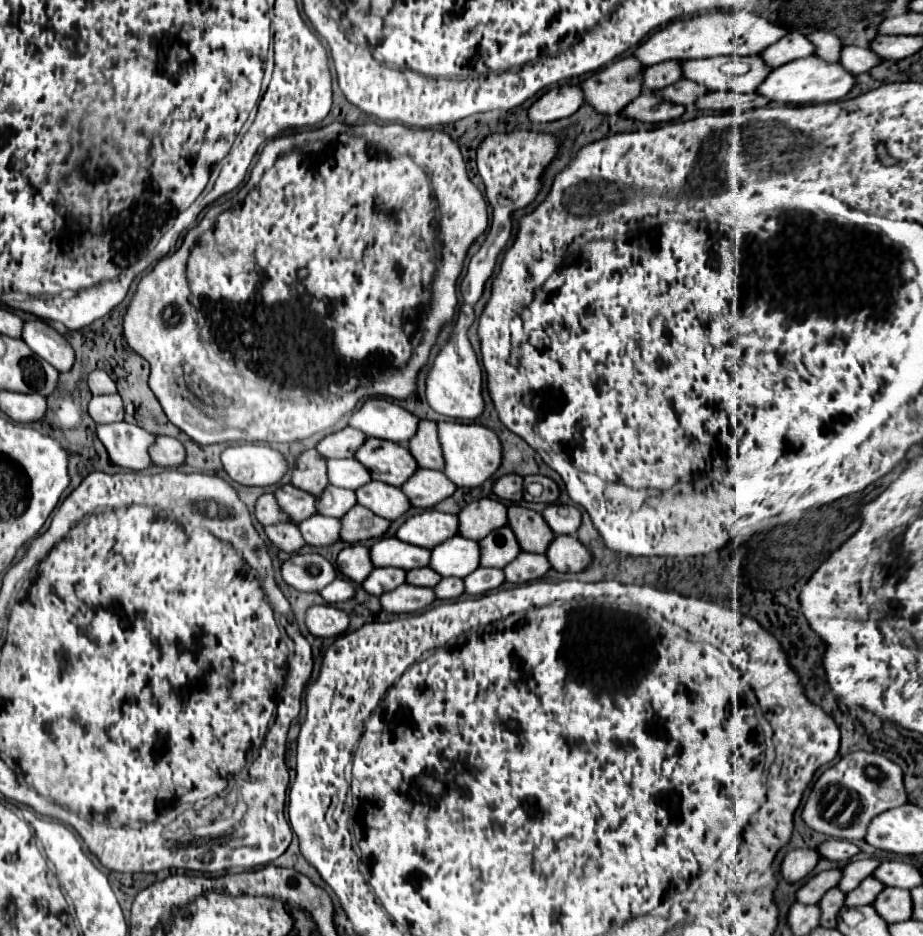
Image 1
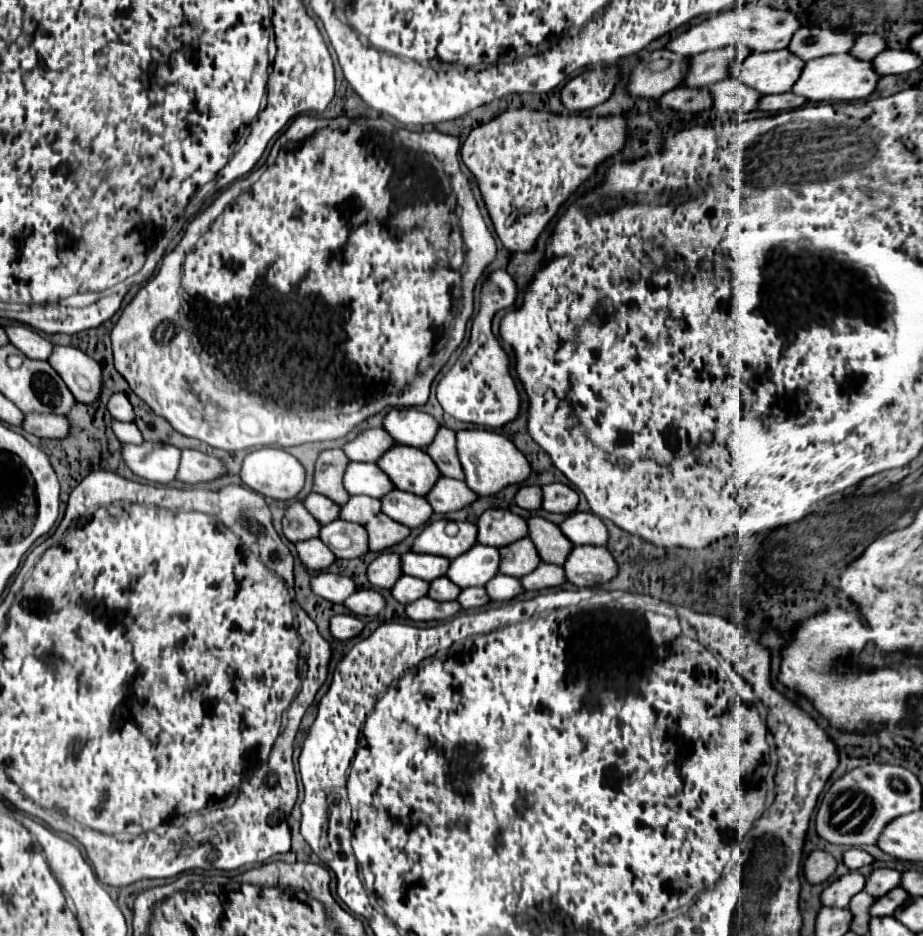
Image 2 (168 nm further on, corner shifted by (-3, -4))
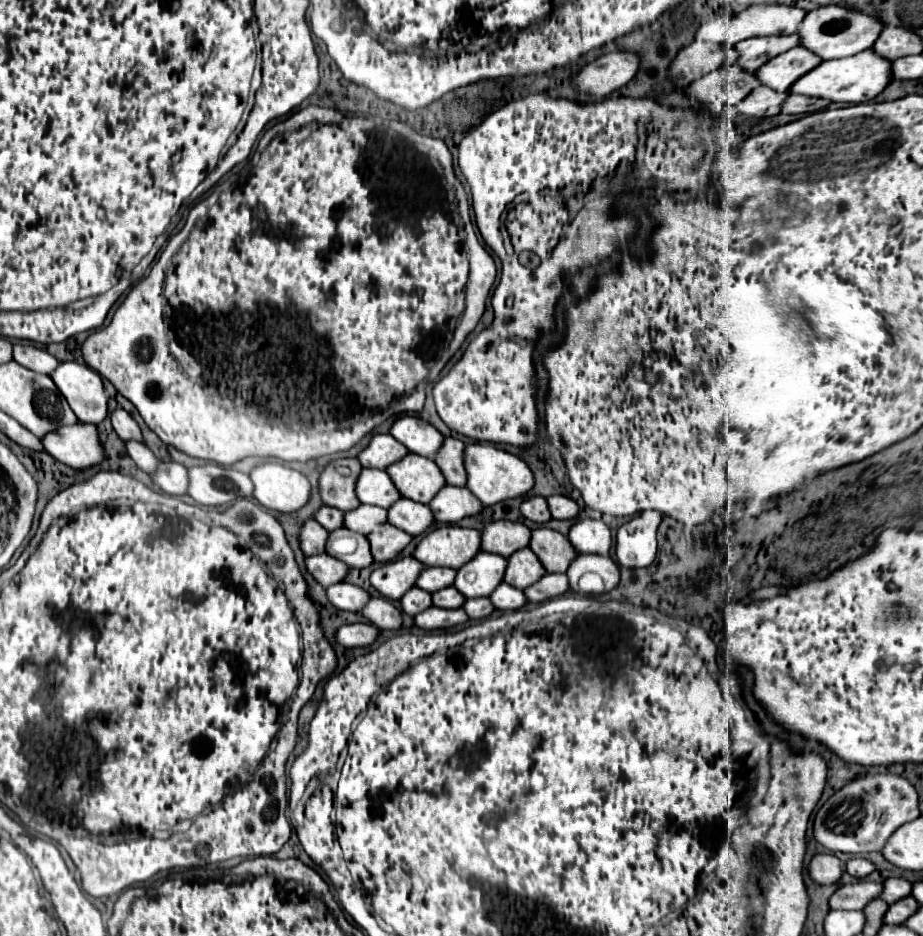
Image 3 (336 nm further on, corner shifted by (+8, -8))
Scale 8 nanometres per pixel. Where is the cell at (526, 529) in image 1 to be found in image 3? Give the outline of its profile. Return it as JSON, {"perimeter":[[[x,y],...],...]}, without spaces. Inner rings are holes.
{"perimeter":[[[548,527],[532,531],[530,549],[538,555],[548,573],[566,573],[572,559],[578,557],[578,551],[568,543],[568,537]]]}

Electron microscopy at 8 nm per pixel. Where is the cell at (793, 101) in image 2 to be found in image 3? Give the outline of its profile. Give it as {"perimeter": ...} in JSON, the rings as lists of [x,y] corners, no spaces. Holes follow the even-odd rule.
{"perimeter":[[[788,95],[784,103],[784,113],[794,113],[794,115],[806,115],[814,111],[822,111],[830,105],[832,101],[820,99],[820,97],[804,97],[804,95]]]}

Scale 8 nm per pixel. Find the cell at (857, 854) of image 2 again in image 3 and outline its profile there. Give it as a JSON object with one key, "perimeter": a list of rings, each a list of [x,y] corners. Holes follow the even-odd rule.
{"perimeter":[[[856,857],[856,859],[850,859],[850,861],[846,863],[846,871],[848,871],[852,877],[856,877],[856,879],[864,879],[864,877],[868,877],[872,871],[876,871],[876,865],[870,863],[870,861],[866,861],[866,859],[862,859],[862,857]]]}

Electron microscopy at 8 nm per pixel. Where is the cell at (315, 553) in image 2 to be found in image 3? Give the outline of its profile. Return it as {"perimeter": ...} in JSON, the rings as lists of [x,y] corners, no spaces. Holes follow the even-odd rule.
{"perimeter":[[[314,555],[314,557],[308,557],[306,559],[306,567],[308,571],[314,575],[314,579],[322,585],[322,587],[330,587],[330,585],[336,585],[336,583],[342,583],[350,571],[350,567],[332,557],[332,555]]]}

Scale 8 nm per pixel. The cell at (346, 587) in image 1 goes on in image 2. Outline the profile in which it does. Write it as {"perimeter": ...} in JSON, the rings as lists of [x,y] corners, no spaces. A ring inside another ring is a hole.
{"perimeter":[[[359,589],[345,601],[345,607],[355,615],[379,615],[385,607],[385,601],[375,589]]]}

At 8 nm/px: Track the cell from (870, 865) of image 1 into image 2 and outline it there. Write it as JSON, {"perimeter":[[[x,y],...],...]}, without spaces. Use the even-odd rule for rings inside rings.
{"perimeter":[[[873,869],[865,883],[865,893],[871,897],[881,897],[885,891],[891,891],[895,885],[899,885],[901,873],[895,869]]]}

